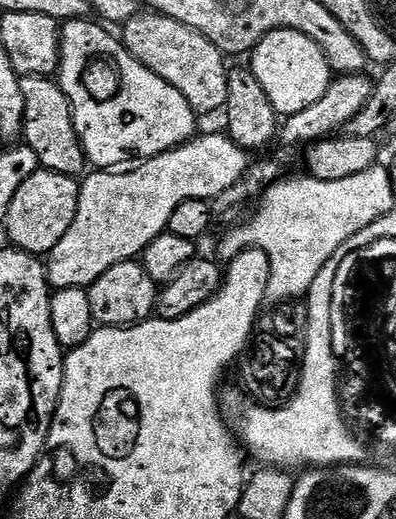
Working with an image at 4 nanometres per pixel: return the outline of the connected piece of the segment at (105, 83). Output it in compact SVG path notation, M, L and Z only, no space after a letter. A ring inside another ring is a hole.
M85 17L61 23L62 49L56 71L56 81L70 101L74 127L80 136L87 163L94 168L122 168L133 154L138 160L155 158L157 154L175 150L195 137L200 118L188 100L184 100L184 96L168 84L168 80L160 80L156 72L144 68L140 60L131 56L121 37L114 35L113 38L105 25L90 21L89 17Z

